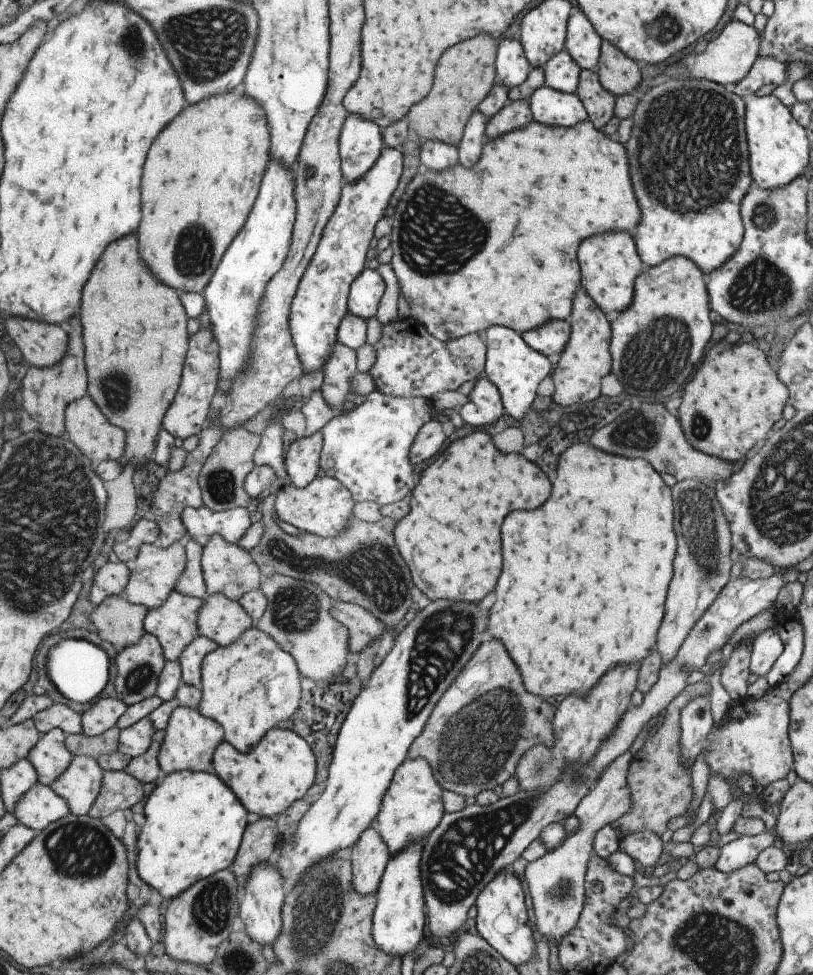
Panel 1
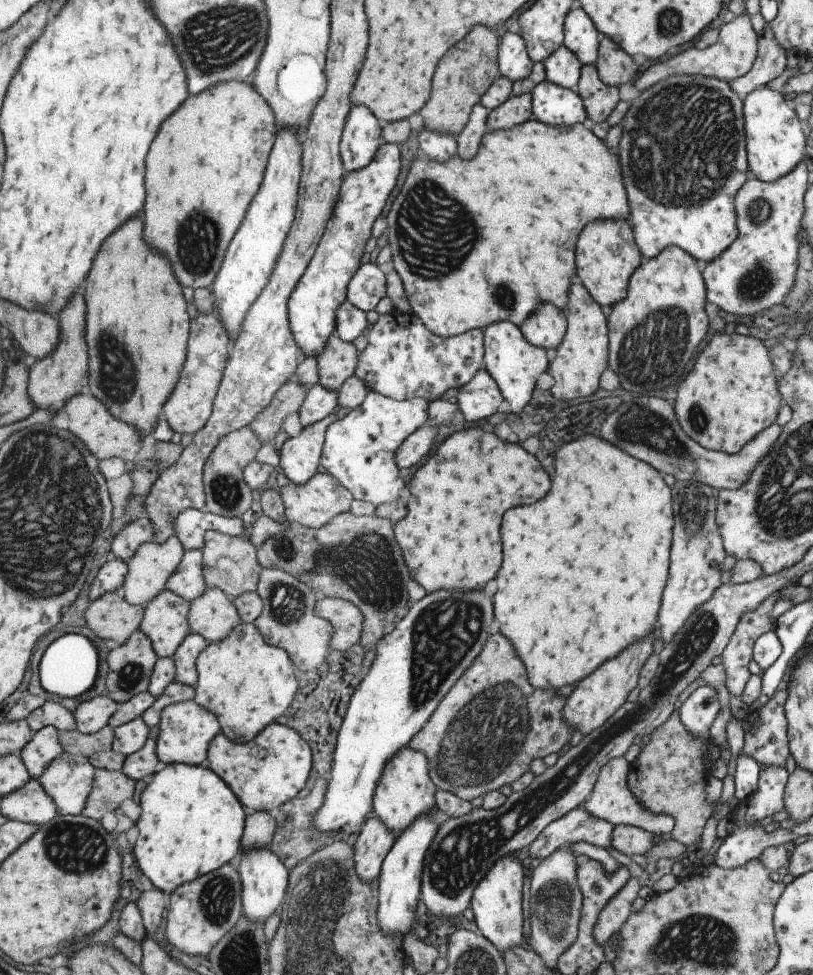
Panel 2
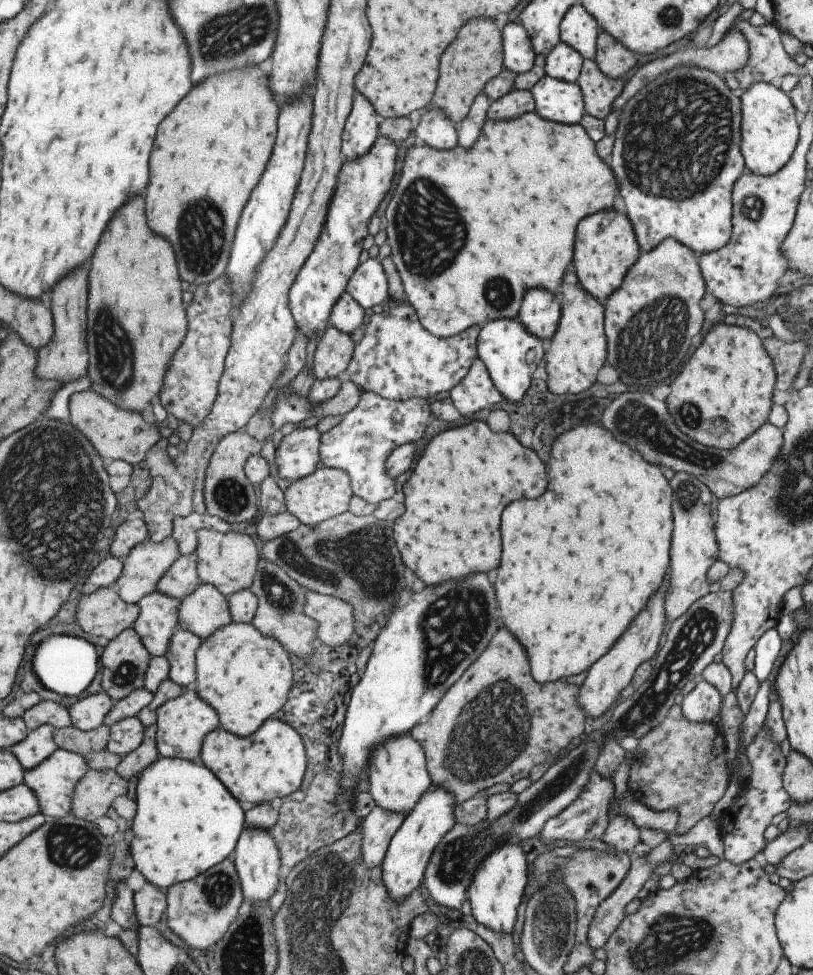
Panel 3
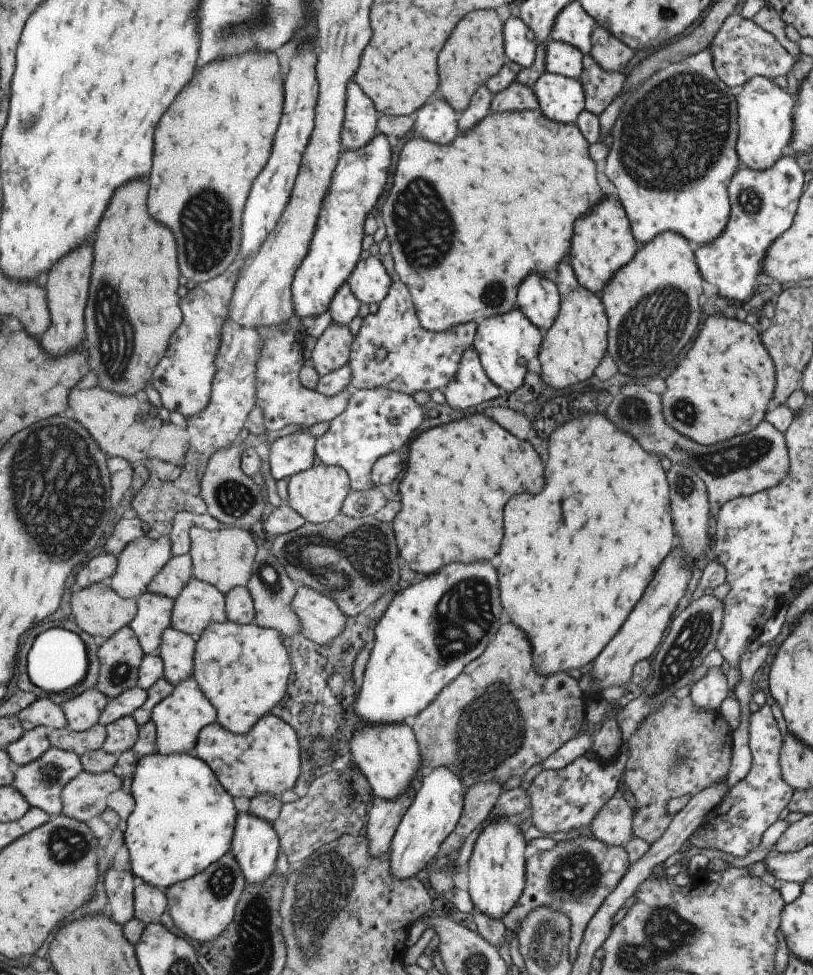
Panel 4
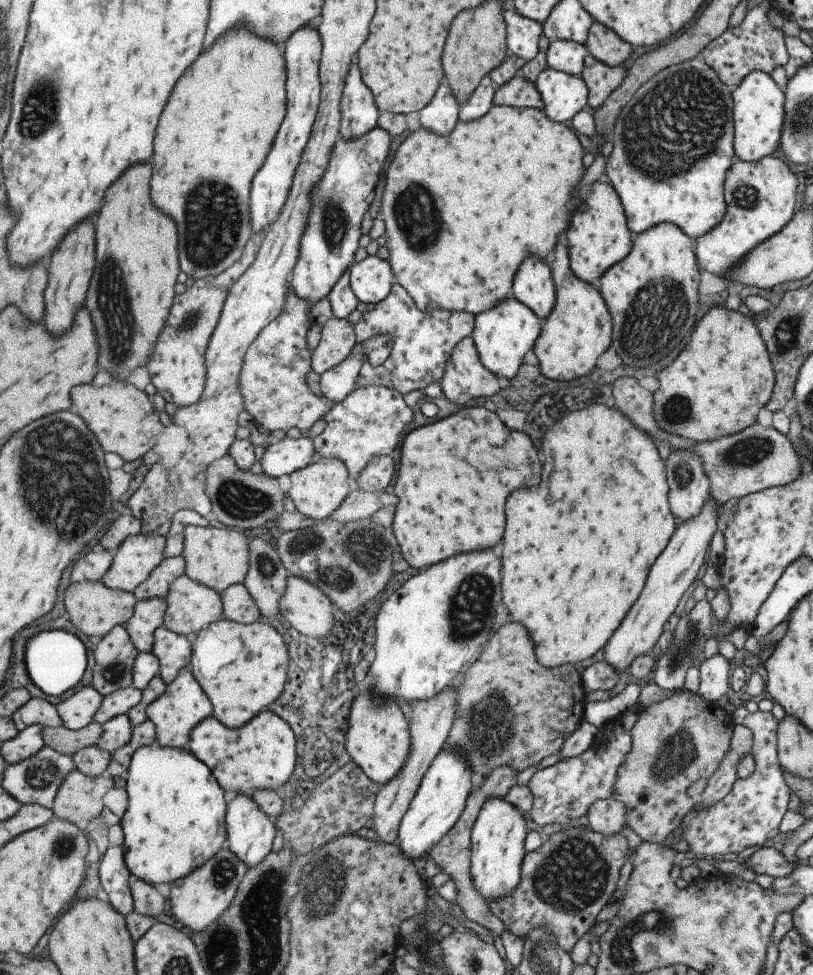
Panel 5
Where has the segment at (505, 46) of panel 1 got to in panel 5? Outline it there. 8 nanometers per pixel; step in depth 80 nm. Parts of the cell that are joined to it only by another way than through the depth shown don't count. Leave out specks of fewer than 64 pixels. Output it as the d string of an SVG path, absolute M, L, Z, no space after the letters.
M515 9L502 12L506 24L506 47L511 55L531 60L538 51L542 26L530 18L521 16Z

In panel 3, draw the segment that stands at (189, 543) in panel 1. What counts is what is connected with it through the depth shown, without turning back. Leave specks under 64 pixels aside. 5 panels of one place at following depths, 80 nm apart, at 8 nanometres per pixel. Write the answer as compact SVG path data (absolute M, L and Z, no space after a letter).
M195 553L179 555L161 575L154 590L180 601L200 583L196 571Z

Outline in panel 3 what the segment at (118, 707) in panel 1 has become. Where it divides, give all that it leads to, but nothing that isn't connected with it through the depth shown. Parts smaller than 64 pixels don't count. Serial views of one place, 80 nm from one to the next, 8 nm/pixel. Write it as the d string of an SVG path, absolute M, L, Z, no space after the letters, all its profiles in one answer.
M103 691L85 696L67 708L71 726L90 731L103 723L103 717L112 706L113 701Z

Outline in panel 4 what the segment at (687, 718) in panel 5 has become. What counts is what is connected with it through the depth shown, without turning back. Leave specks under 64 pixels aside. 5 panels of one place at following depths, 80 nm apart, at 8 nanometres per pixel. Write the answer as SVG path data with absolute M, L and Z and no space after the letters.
M688 694L681 699L673 696L665 699L657 710L644 718L642 725L627 738L628 757L621 775L621 786L634 800L634 806L631 806L633 836L649 845L655 842L674 817L665 809L668 800L683 794L694 795L713 781L725 779L730 765L732 731L718 711L696 709Z

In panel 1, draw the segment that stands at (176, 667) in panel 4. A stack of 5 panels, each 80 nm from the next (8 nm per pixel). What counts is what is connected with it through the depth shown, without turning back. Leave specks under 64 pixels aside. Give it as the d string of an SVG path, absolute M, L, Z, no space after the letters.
M204 636L193 637L176 658L180 668L180 677L186 685L200 688L200 664L203 657L217 645Z

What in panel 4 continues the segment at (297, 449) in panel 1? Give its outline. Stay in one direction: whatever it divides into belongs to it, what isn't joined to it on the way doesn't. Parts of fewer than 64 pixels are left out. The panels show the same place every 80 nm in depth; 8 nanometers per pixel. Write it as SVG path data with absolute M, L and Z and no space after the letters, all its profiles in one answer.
M305 430L278 438L270 445L265 458L269 474L275 481L304 471L313 464L315 439Z

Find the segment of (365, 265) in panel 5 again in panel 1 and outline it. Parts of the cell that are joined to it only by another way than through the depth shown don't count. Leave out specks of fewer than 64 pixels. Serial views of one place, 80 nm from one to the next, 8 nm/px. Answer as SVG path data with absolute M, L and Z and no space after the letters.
M367 266L351 281L346 300L347 312L367 319L375 315L384 284L381 276Z

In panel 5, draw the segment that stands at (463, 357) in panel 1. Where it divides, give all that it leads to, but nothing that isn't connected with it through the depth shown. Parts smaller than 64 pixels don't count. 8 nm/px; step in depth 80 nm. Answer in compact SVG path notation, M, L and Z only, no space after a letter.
M393 283L389 294L376 302L372 310L361 314L353 324L356 342L360 343L374 334L390 334L392 347L389 356L376 367L362 360L359 369L358 386L377 385L385 387L400 395L413 390L423 390L431 382L439 382L444 371L446 358L452 346L462 338L469 337L474 327L474 316L463 311L446 311L436 308L436 312L419 310L407 291Z

